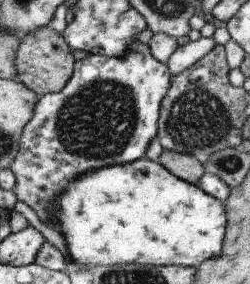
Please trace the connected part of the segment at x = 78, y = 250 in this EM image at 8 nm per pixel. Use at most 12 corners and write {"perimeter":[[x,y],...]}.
{"perimeter":[[146,156],[68,183],[71,262],[197,265],[219,198]]}

